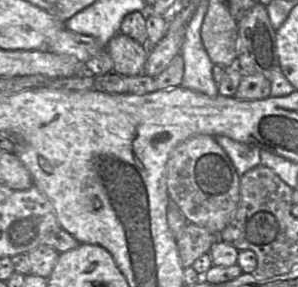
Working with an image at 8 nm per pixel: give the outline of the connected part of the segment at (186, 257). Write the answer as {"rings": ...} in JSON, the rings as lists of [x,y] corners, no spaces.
{"rings":[[[188,222],[180,237],[176,239],[182,266],[190,267],[200,256],[209,254],[211,247],[219,239],[219,234]]]}

